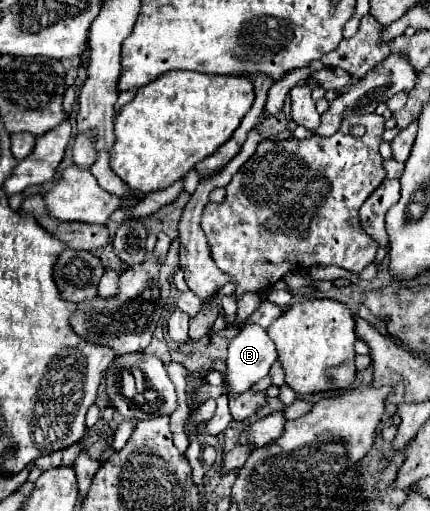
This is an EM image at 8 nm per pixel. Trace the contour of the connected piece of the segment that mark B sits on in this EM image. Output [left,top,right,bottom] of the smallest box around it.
[224,324,278,392]

